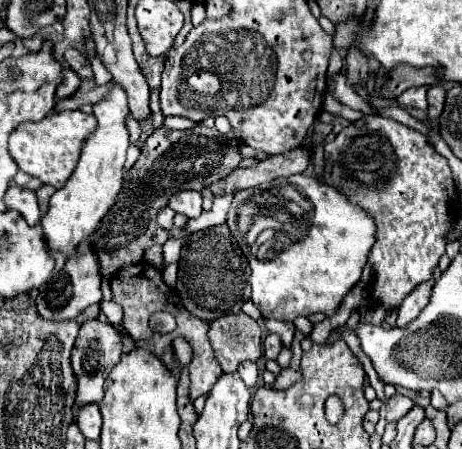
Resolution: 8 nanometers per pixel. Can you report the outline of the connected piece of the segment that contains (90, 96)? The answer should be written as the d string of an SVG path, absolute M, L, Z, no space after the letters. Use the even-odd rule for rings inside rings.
M85 79L85 81L81 81L79 91L73 97L61 99L55 109L57 111L67 111L67 109L79 109L81 105L95 105L95 101L101 101L107 95L107 91L109 91L109 85L95 87L93 79Z

